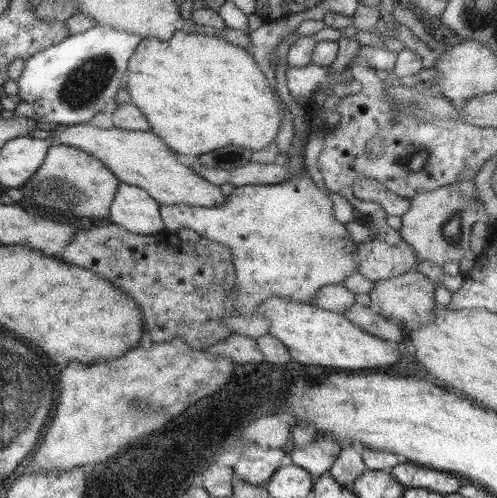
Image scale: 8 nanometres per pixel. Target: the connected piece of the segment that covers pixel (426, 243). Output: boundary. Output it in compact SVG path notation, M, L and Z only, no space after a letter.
M451 185L439 186L431 192L417 194L410 202L409 210L401 216L402 224L398 231L403 241L413 249L416 264L419 264L419 261L431 261L441 267L444 262L459 262L470 248L470 230L477 220L480 206L473 199L461 195Z

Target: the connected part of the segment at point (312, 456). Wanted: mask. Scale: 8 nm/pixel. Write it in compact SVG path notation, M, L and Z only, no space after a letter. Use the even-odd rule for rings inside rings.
M313 438L310 443L293 442L287 452L295 466L307 470L314 478L328 471L339 454L341 446L331 438Z

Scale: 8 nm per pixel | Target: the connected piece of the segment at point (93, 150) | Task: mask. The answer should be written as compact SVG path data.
M90 122L81 124L65 123L44 126L49 131L47 138L53 145L59 143L73 146L97 158L119 180L130 186L145 190L160 205L187 204L187 206L221 206L225 202L220 186L214 186L198 176L189 166L177 161L171 151L157 135L151 131L123 130L109 126L99 128Z

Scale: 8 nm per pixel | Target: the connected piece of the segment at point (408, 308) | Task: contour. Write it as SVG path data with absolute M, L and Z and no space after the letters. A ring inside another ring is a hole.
M414 269L387 280L374 281L373 289L367 294L371 304L369 307L384 317L391 317L409 326L429 324L435 320L431 310L438 308L433 299L435 288L431 279Z

